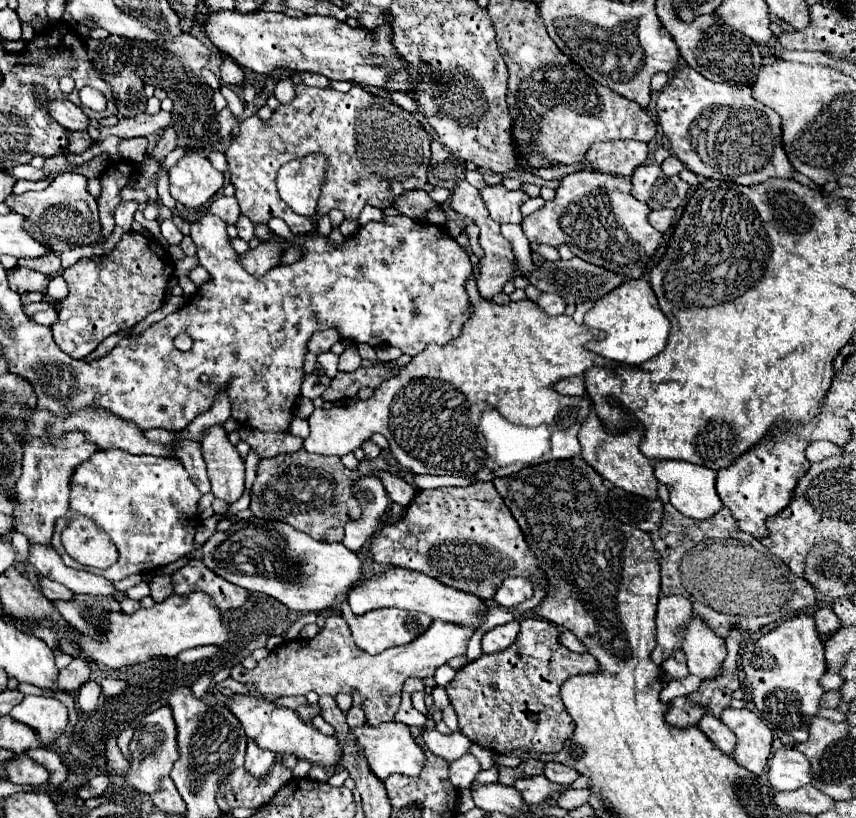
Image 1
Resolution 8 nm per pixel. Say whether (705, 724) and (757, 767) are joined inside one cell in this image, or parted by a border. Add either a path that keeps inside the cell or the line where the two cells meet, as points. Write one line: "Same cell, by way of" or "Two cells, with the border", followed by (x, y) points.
Two cells, with the border (720, 719), (736, 735), (737, 738), (736, 749), (734, 750), (732, 757)

